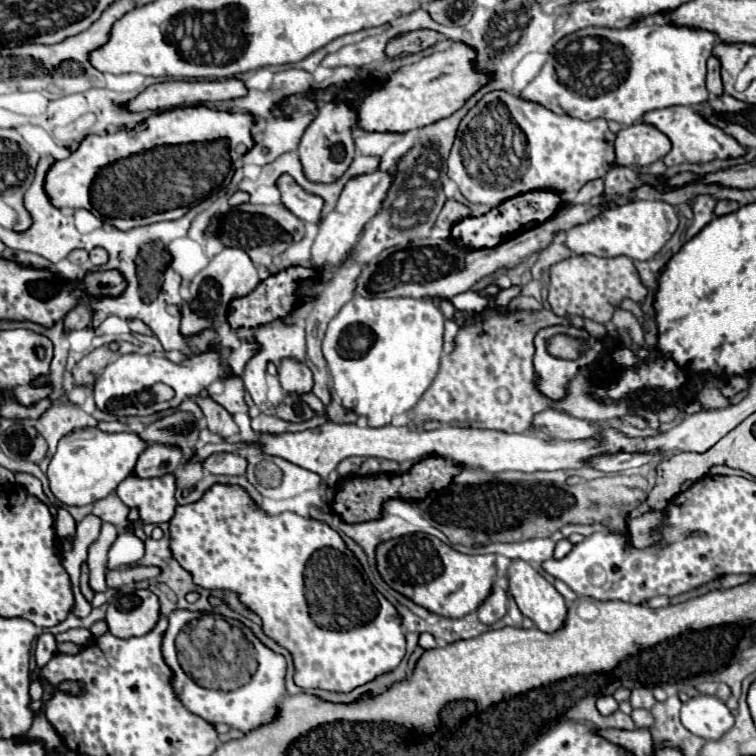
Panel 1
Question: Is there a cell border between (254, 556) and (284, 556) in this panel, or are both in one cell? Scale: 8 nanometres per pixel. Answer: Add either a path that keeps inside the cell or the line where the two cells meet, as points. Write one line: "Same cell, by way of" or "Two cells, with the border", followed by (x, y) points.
Same cell, by way of (269, 559)

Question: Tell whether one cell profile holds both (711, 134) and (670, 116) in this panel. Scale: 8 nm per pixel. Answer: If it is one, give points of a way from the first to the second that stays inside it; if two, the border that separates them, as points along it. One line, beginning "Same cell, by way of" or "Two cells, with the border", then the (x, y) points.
Same cell, by way of (699, 141), (664, 126)

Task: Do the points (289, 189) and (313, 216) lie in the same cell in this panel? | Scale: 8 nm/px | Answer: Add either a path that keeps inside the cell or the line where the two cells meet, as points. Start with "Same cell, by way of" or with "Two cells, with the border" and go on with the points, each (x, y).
Same cell, by way of (297, 206), (307, 213)

